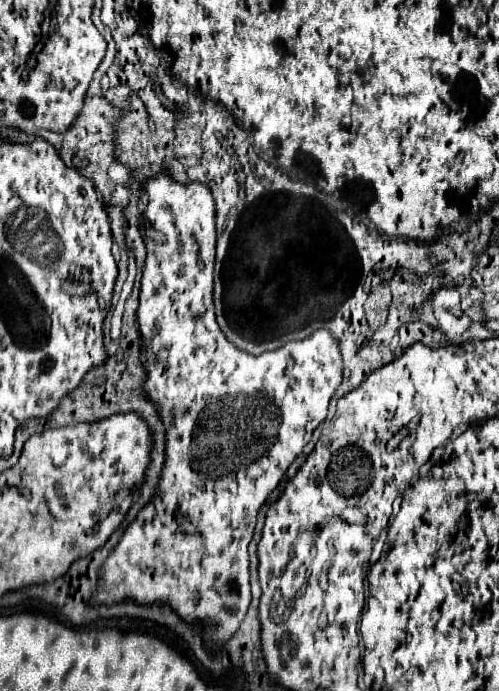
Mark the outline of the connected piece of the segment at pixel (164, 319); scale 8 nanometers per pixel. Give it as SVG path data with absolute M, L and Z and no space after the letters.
M158 175L156 179L148 181L144 185L144 191L148 195L148 207L144 211L144 241L148 249L146 257L146 267L142 275L142 289L140 289L140 307L138 307L138 323L140 323L140 333L144 339L144 367L148 371L148 383L146 391L150 399L158 405L160 417L166 425L166 463L162 471L162 481L160 481L160 491L156 497L140 511L140 515L128 525L124 537L116 545L114 553L110 559L104 563L104 587L100 587L92 603L120 603L124 599L134 599L138 603L154 603L154 601L168 601L172 609L178 611L178 615L186 621L202 621L208 631L204 635L204 641L208 647L216 649L224 641L232 637L232 633L240 627L252 595L250 595L250 561L248 561L248 545L254 537L256 521L258 521L258 509L262 507L262 501L268 499L268 495L278 487L282 477L286 475L288 467L292 461L302 455L302 449L306 443L312 439L312 431L326 419L328 413L328 401L336 393L336 389L342 383L342 355L338 341L330 335L330 331L320 329L308 335L302 341L292 341L286 343L284 347L272 351L272 353L262 353L262 355L250 355L246 351L236 349L220 331L216 317L214 317L214 303L212 303L212 289L214 289L214 255L216 255L216 209L214 209L214 199L210 195L210 189L202 183L190 183L190 185L180 185L170 181L166 175Z

